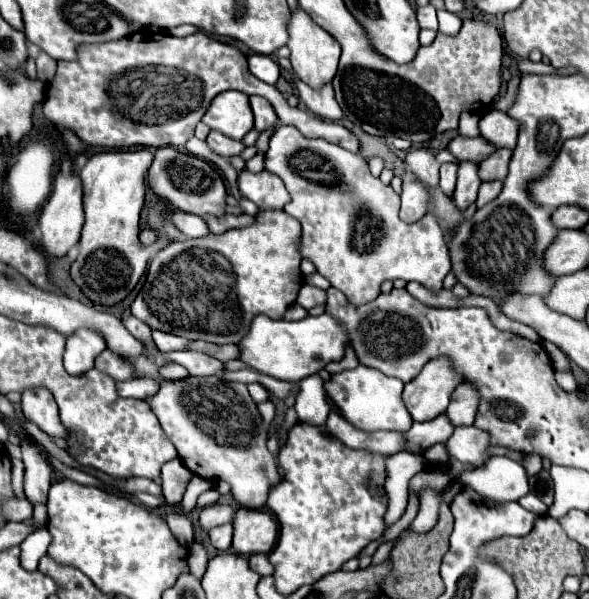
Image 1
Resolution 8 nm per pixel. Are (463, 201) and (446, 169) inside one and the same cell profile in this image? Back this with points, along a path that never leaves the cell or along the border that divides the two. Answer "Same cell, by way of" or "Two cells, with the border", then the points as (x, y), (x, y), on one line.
Two cells, with the border (452, 197), (456, 188), (458, 165)

